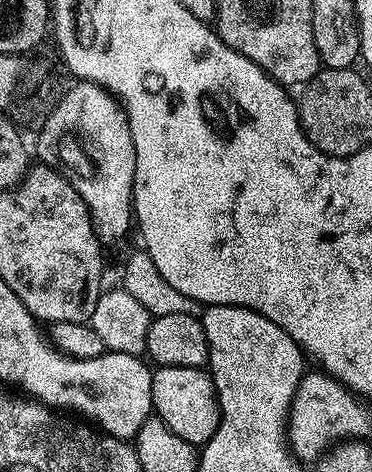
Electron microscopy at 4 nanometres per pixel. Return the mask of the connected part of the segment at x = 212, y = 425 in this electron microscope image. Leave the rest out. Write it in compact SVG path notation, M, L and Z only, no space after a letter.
M159 367L151 376L151 405L154 414L177 437L196 445L208 443L219 427L219 396L210 374L198 367Z

